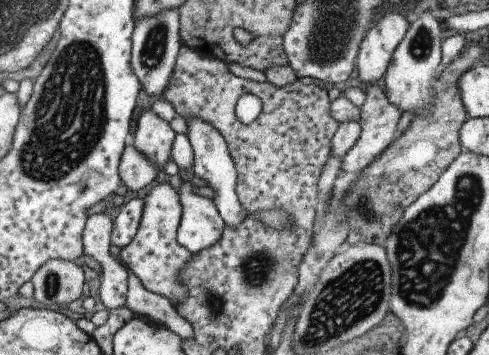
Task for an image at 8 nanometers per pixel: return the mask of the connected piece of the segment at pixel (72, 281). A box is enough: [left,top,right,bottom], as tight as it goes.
[30,259,85,309]

